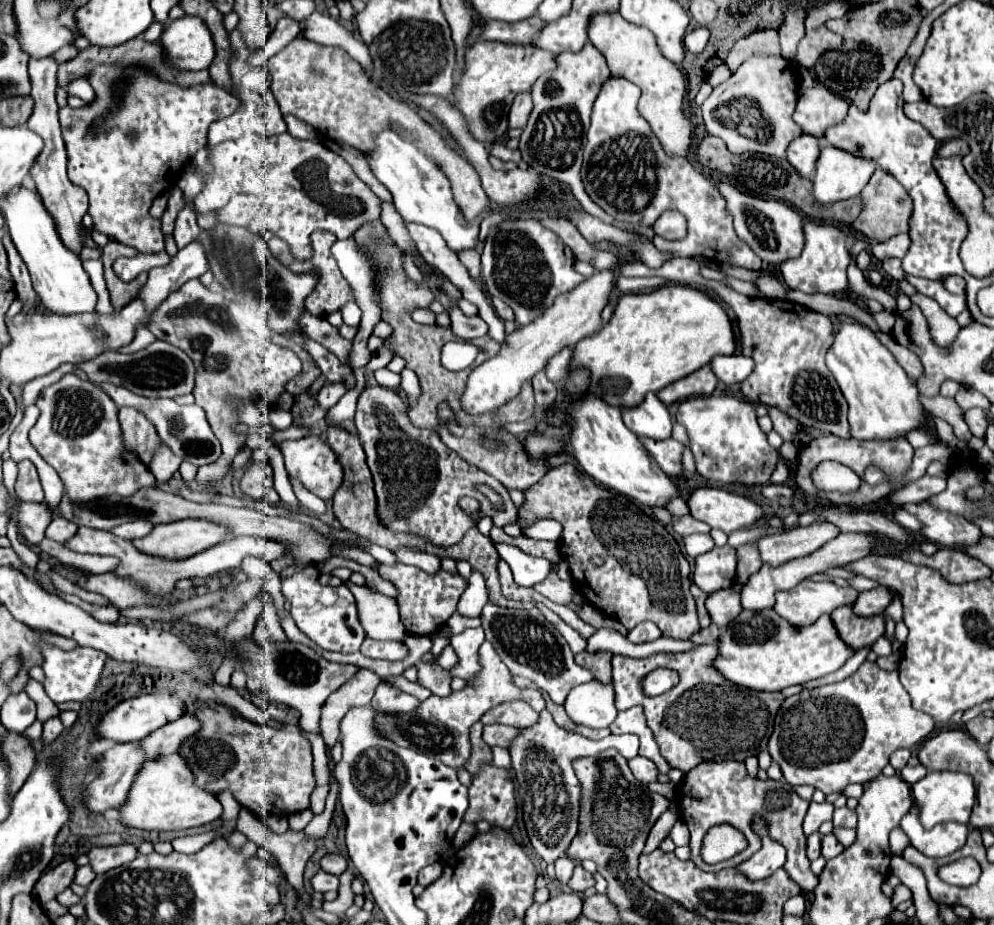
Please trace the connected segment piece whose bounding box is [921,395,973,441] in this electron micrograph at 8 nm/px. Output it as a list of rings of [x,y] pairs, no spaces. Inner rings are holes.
[[[937,395],[937,397],[921,397],[921,403],[923,403],[923,407],[927,409],[929,415],[945,419],[953,427],[953,431],[955,431],[955,435],[959,439],[969,441],[973,437],[971,431],[969,431],[969,427],[967,427],[967,423],[963,421],[963,411],[955,403],[955,399]]]

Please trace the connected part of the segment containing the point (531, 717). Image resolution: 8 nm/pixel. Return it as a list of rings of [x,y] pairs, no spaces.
[[[509,701],[509,703],[501,703],[493,709],[489,709],[481,721],[483,725],[491,725],[491,723],[503,723],[503,725],[511,725],[511,727],[529,727],[537,721],[539,713],[533,711],[529,705],[525,705],[523,701]]]

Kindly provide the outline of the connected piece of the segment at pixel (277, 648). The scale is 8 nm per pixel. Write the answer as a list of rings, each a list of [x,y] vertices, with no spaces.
[[[249,637],[247,641],[237,643],[235,649],[239,651],[241,661],[243,659],[253,661],[253,665],[239,663],[239,667],[243,667],[247,671],[247,675],[257,675],[265,681],[267,699],[295,707],[301,713],[299,727],[309,733],[317,733],[317,735],[321,733],[321,729],[319,729],[321,709],[319,707],[325,703],[325,699],[333,691],[337,691],[345,681],[349,681],[361,669],[357,665],[331,663],[301,643],[271,643],[267,649],[263,649],[255,643],[253,637]]]

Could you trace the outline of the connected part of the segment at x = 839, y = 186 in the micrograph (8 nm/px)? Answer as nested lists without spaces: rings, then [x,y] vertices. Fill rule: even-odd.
[[[823,145],[813,175],[813,199],[825,205],[857,197],[873,171],[873,161]]]

